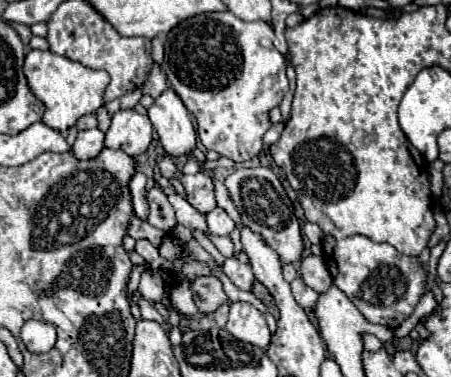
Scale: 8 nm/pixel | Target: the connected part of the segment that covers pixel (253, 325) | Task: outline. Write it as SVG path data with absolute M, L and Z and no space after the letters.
M234 302L230 306L226 330L236 340L242 340L258 348L268 348L270 344L270 330L268 330L264 314L248 302Z

